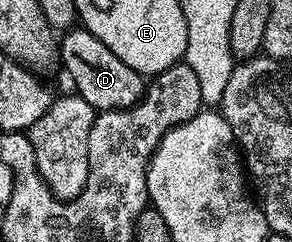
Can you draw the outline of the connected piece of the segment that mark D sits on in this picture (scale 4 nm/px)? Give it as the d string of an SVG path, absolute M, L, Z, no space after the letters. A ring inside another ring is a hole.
M84 27L74 28L62 36L59 55L76 87L76 94L94 110L130 109L144 96L145 82L142 74L127 67L109 47L95 39Z

